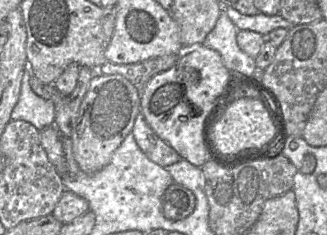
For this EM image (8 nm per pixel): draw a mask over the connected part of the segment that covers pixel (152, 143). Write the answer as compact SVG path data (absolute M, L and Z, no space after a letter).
M143 113L137 115L132 133L144 154L161 167L178 162L181 156L148 125Z

